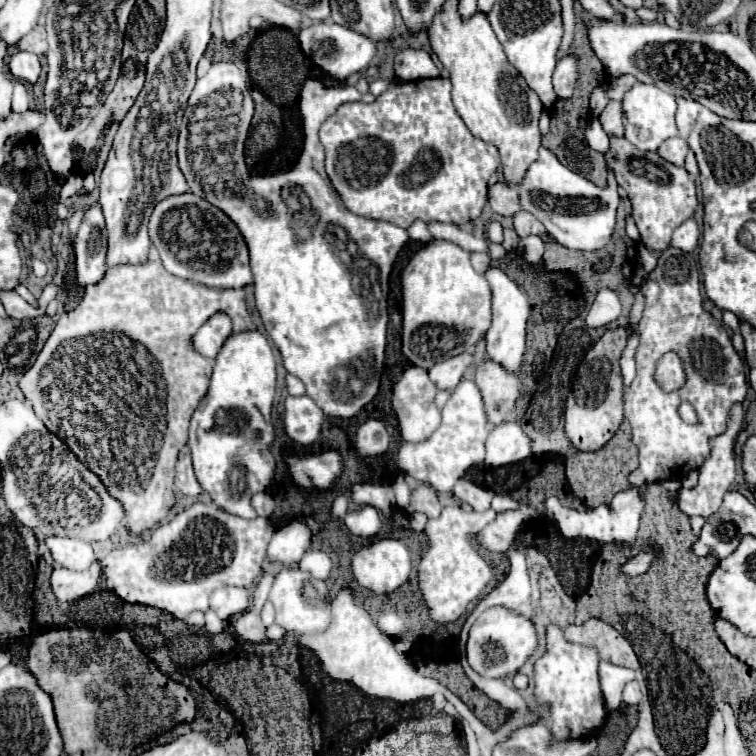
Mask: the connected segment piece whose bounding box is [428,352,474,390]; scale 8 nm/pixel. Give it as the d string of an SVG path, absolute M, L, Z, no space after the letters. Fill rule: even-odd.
M462 352L454 358L448 358L446 362L440 362L438 366L434 366L428 372L430 380L440 390L452 390L452 388L456 388L456 384L460 382L460 378L464 376L464 372L468 370L468 366L472 362L474 362L474 354L470 354L470 352Z

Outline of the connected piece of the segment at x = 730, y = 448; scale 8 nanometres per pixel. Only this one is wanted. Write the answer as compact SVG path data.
M734 406L734 414L730 414L730 430L726 430L726 434L714 438L714 454L706 460L706 464L698 470L698 484L692 490L682 490L680 494L680 510L686 516L702 516L702 518L710 518L712 514L716 514L722 506L722 498L724 494L730 490L734 476L736 476L736 462L734 462L734 440L738 436L740 424L744 420L744 410L742 406Z

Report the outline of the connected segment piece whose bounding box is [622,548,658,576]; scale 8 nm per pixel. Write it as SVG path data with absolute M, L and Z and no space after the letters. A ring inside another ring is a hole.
M648 548L646 552L640 552L636 558L632 558L630 562L626 562L626 564L622 566L622 572L628 574L628 576L644 574L644 572L650 568L650 564L652 564L652 560L654 560L656 556L658 556L658 552L654 552L654 548Z

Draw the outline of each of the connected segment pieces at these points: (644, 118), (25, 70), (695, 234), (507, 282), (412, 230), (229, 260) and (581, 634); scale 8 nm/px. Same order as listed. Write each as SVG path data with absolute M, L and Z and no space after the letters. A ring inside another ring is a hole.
M638 82L632 90L624 94L624 126L626 126L626 140L630 140L634 146L640 150L658 150L658 146L668 140L678 136L678 128L674 124L674 112L676 112L676 102L674 96L652 86L652 84L642 84Z
M16 52L10 62L10 72L20 78L20 80L26 80L30 84L34 84L38 78L40 78L40 72L42 72L42 66L40 66L40 60L36 54L32 52Z
M690 218L674 230L672 246L680 248L682 252L692 252L698 246L698 240L700 240L700 230L698 230L694 218Z
M488 268L486 270L486 280L492 290L492 326L486 334L486 350L490 360L506 366L508 370L514 370L518 374L522 356L524 356L524 336L526 336L526 322L528 322L528 298L526 294L518 288L516 282L512 282L500 268Z
M416 220L416 222L408 228L408 234L410 234L412 240L422 242L422 244L428 244L428 242L432 240L432 236L430 236L430 232L428 232L428 226L426 226L422 220Z
M196 194L168 196L158 202L150 222L150 240L160 252L164 268L180 278L212 288L240 288L252 284L246 242L236 224L208 200Z
M590 618L588 622L580 626L568 626L564 634L568 642L596 648L600 660L612 662L616 666L626 666L632 670L640 668L640 662L634 654L632 644L620 632L616 632L610 624L598 618Z

